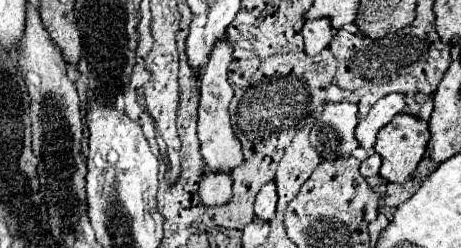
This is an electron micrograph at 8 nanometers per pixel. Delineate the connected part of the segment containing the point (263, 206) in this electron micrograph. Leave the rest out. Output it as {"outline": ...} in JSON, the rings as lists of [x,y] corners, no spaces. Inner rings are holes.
{"outline":[[[275,180],[267,182],[259,194],[257,194],[257,200],[255,200],[255,214],[263,220],[271,220],[275,218],[275,208],[277,208],[277,186],[275,186]]]}

